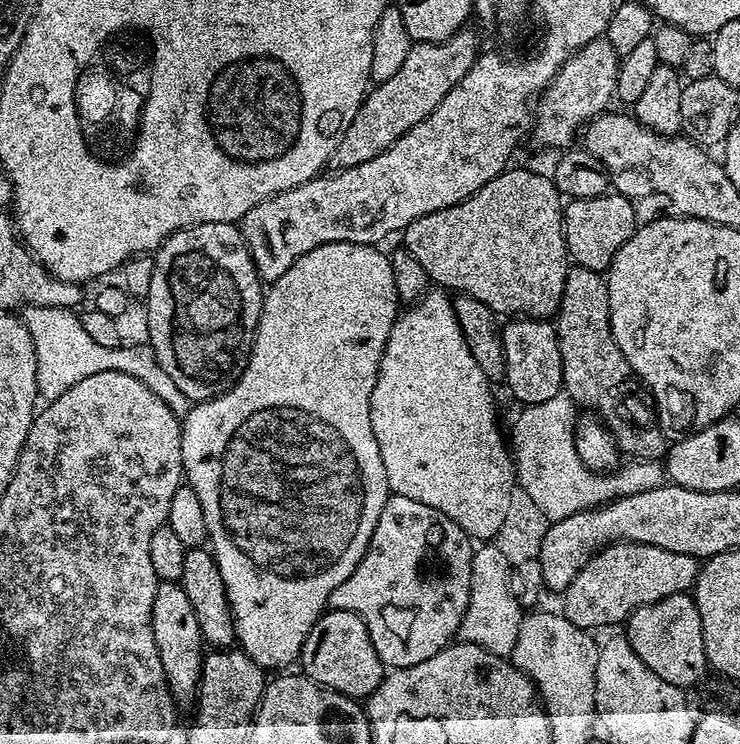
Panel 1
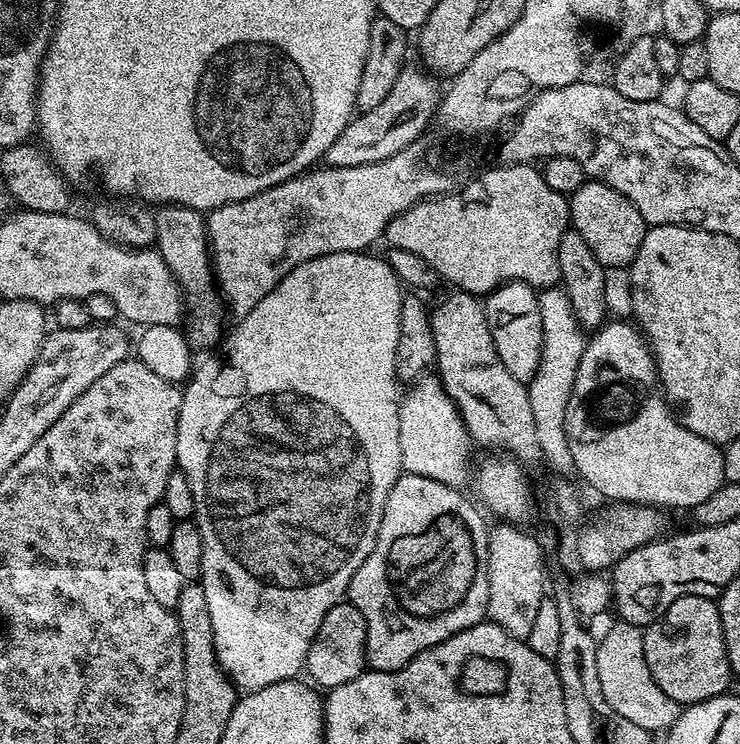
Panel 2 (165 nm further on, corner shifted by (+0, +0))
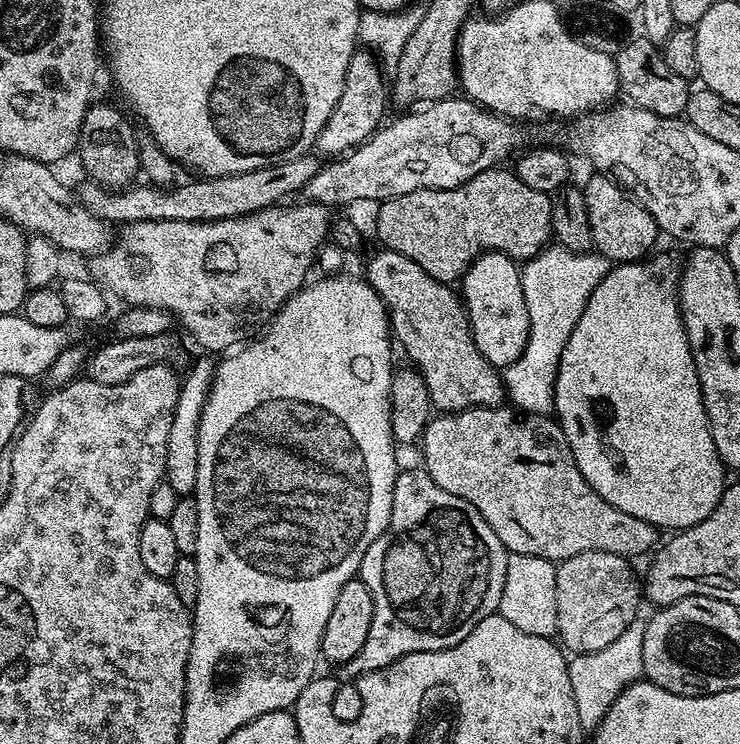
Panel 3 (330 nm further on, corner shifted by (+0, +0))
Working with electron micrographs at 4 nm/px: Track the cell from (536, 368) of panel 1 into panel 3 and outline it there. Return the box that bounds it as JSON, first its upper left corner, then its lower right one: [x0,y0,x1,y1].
[462,252,530,370]

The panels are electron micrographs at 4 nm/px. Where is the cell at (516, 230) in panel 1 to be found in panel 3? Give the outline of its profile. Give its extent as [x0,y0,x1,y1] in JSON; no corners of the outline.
[376,166,553,285]

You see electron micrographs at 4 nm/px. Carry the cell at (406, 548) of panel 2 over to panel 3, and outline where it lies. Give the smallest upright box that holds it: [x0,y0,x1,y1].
[339,470,509,681]

